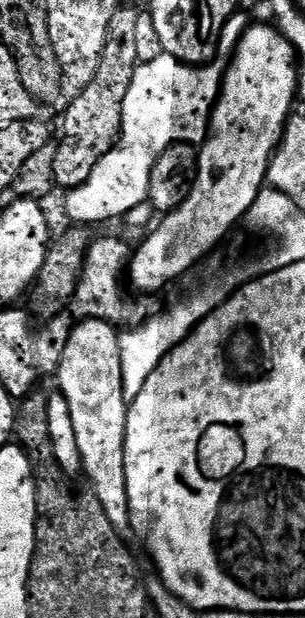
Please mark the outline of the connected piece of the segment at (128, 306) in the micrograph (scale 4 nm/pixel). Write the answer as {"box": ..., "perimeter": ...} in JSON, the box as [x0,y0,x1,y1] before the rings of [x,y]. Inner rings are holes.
{"box":[70,236,150,326],"perimeter":[[[104,236],[93,239],[91,248],[88,249],[88,257],[84,263],[84,277],[80,279],[80,285],[70,300],[73,305],[91,314],[96,318],[103,318],[109,324],[117,326],[135,326],[144,323],[150,315],[150,309],[136,300],[124,301],[124,292],[120,289],[120,279],[125,279],[126,269],[130,264],[130,247],[124,240],[116,236]]]}

